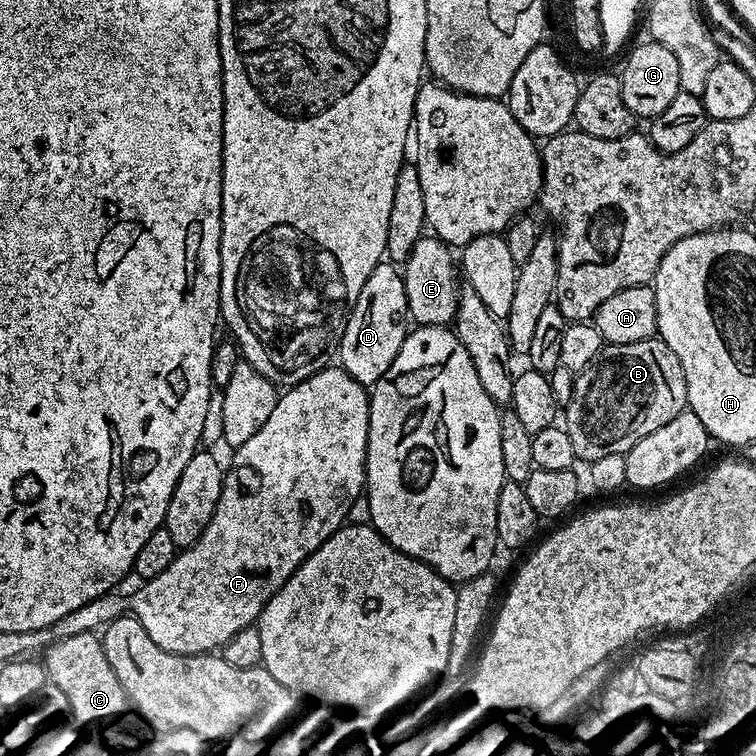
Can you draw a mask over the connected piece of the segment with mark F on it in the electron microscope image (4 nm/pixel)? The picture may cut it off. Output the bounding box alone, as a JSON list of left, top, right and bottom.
[131,366,369,656]

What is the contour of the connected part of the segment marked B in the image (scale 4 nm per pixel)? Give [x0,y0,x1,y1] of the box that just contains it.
[562,340,687,462]

